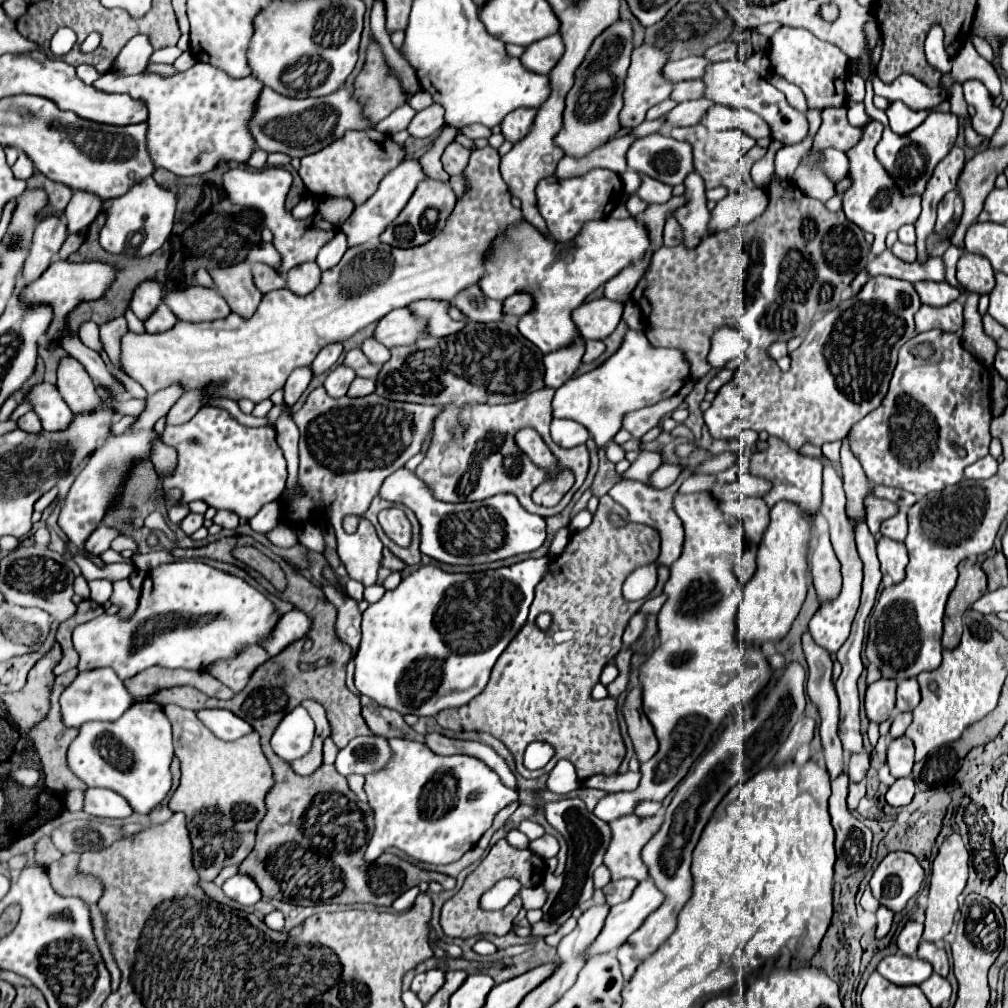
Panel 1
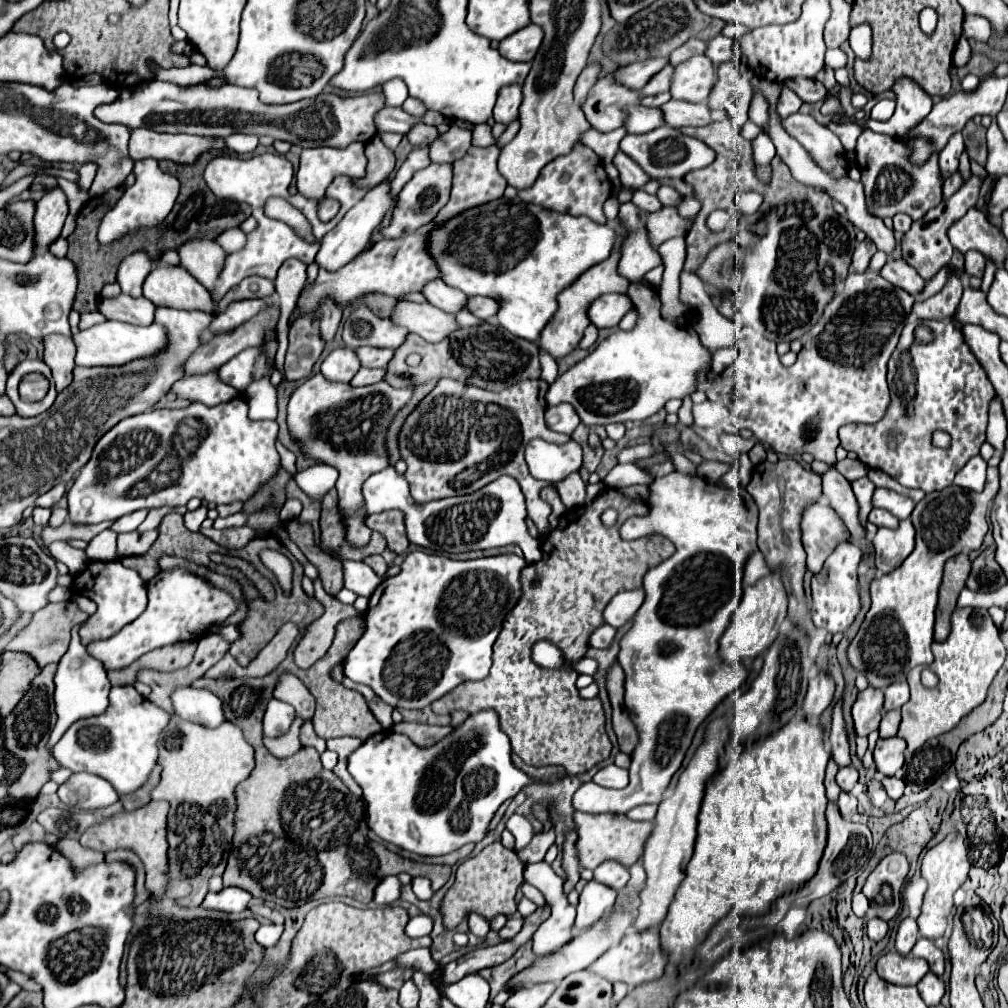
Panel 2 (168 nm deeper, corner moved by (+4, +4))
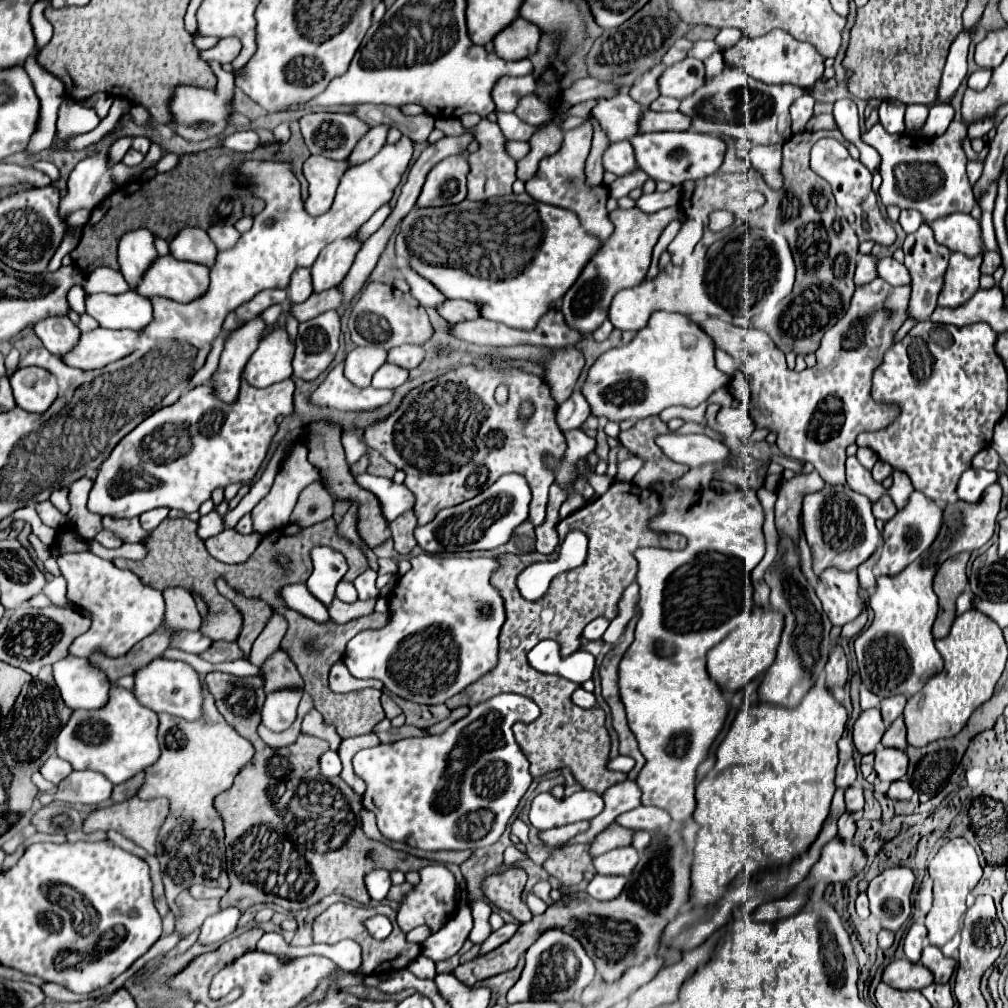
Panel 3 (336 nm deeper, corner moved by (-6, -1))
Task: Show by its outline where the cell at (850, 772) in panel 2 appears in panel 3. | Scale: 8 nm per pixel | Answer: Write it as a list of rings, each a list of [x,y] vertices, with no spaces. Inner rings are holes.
[[[848,787],[846,789],[846,809],[848,811],[860,811],[864,807],[864,791],[860,787]]]

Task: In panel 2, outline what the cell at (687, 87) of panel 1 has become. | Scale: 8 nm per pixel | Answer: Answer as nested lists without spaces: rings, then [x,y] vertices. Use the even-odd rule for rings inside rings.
[[[664,66],[660,72],[656,72],[648,84],[644,88],[640,88],[640,98],[644,96],[652,96],[652,94],[660,94],[660,92],[668,92],[668,82],[672,76],[672,66]]]

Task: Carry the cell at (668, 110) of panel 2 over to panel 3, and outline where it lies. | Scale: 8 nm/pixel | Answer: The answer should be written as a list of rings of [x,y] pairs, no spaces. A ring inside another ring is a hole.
[[[646,109],[644,115],[642,115],[642,125],[640,125],[640,133],[648,133],[648,131],[688,131],[688,129],[690,129],[690,119],[686,119],[686,115],[682,115],[680,111],[654,113],[654,111]]]

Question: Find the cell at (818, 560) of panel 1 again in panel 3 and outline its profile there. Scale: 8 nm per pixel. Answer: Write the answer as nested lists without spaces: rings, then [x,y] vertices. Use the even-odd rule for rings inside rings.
[[[826,485],[818,493],[804,497],[802,521],[804,535],[812,551],[812,569],[820,575],[828,567],[838,567],[842,571],[852,571],[864,563],[880,545],[880,533],[874,525],[874,515],[870,511],[872,503],[854,493],[850,487],[830,487]]]

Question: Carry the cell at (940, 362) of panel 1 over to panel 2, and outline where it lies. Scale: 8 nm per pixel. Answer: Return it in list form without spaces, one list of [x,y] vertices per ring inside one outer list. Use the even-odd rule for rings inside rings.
[[[916,320],[908,322],[900,334],[900,342],[888,360],[888,386],[892,394],[892,406],[888,414],[868,426],[868,424],[848,424],[840,428],[840,444],[850,452],[856,452],[858,458],[868,468],[878,468],[902,482],[908,488],[920,488],[926,494],[944,490],[952,484],[956,470],[968,462],[968,458],[980,452],[980,446],[986,440],[986,422],[988,406],[996,396],[984,368],[968,348],[962,330],[948,320]],[[944,430],[952,436],[950,448],[936,448],[932,444],[932,434]]]

